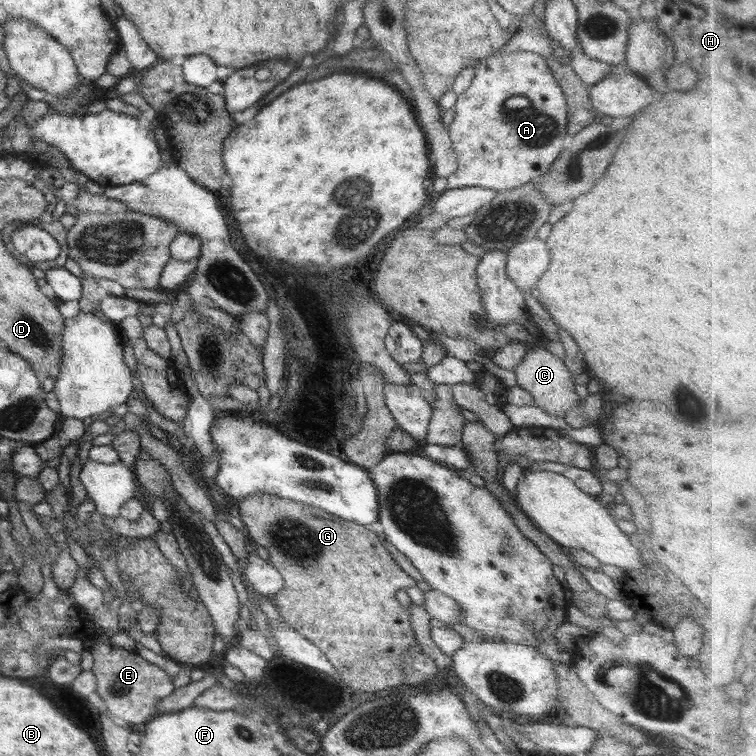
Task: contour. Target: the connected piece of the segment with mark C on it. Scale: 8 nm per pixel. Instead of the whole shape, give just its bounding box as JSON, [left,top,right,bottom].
[513,347,579,418]

